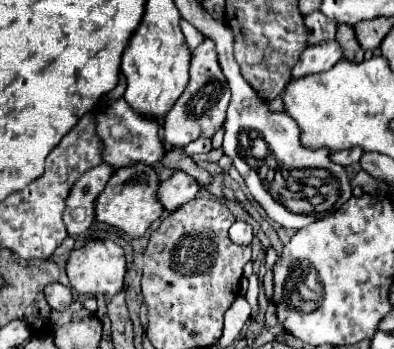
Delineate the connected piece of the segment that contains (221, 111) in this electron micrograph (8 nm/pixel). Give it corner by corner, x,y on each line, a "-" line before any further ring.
206,38
196,50
192,50
190,84
184,90
184,94
178,98
174,108
166,114
166,120
164,120
164,140
170,146
184,148
192,140
212,138
224,124
224,116
226,116
228,104
230,104
228,82
224,80
222,68
218,64
218,56
216,56
214,44
212,44
212,40

